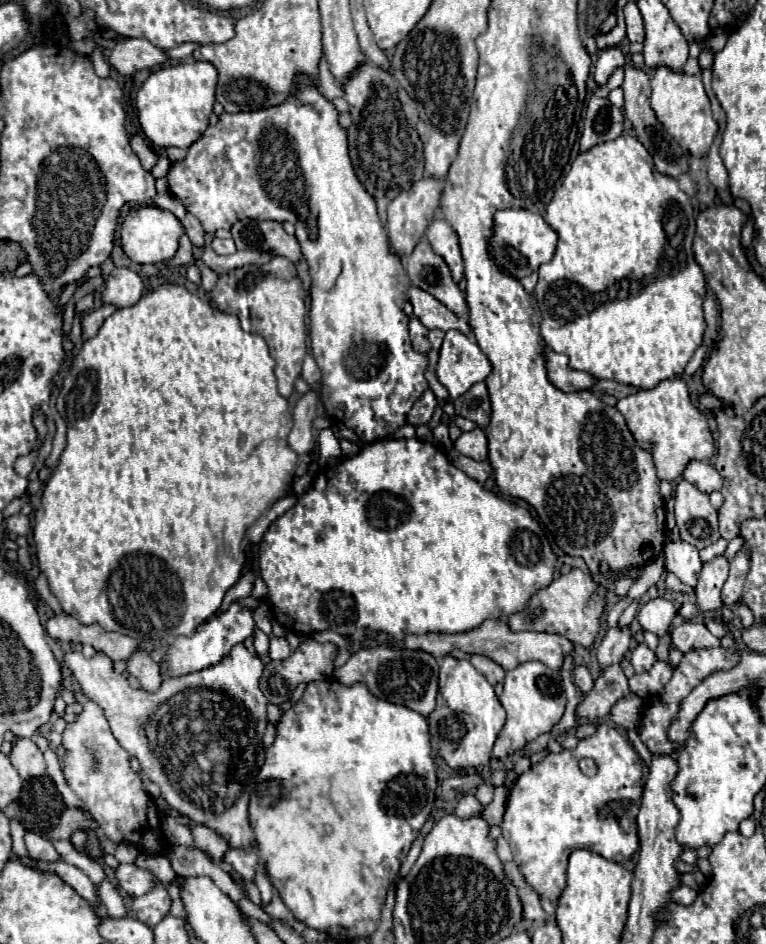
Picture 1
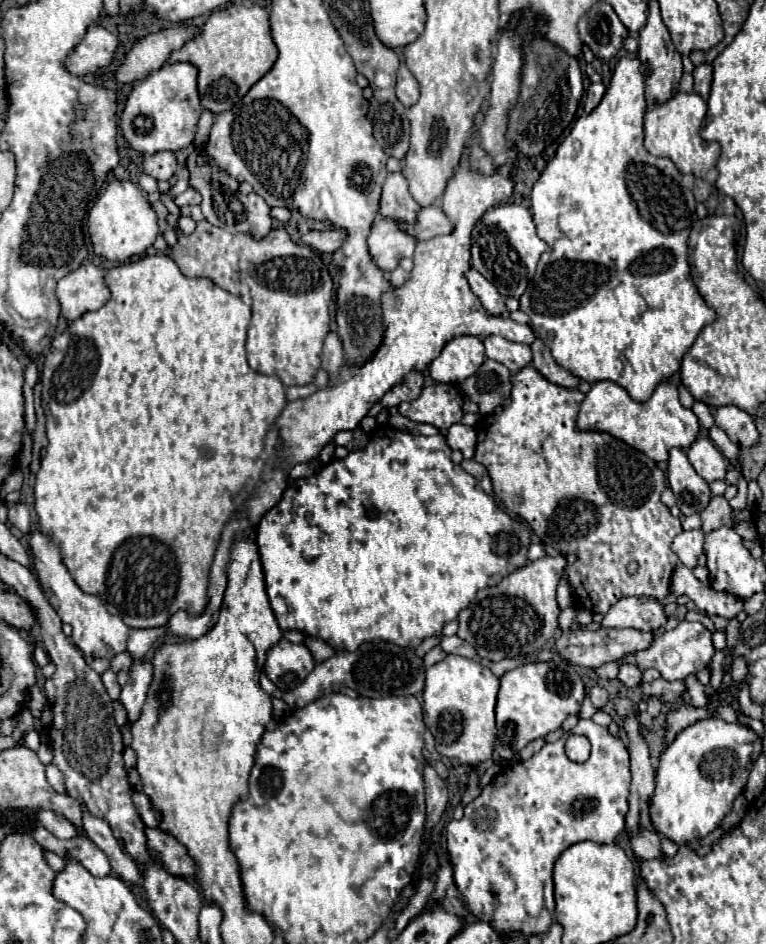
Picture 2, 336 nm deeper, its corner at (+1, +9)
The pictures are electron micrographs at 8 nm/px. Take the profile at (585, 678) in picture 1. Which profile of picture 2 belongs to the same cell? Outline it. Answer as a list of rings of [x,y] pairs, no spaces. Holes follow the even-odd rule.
[[[595,685],[595,687],[591,687],[591,691],[589,691],[589,695],[591,695],[591,701],[593,701],[593,705],[595,705],[595,709],[601,709],[605,703],[607,703],[607,699],[609,699],[609,695],[607,695],[607,691],[603,689],[603,687],[599,687],[599,685]]]

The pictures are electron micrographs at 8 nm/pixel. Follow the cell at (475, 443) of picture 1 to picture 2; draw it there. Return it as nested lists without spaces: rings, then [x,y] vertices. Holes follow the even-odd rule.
[[[457,423],[447,431],[447,443],[451,449],[459,449],[465,459],[473,459],[477,447],[477,433],[473,427]]]

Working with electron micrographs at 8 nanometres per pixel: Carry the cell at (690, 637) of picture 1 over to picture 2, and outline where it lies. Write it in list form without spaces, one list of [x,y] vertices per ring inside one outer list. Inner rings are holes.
[[[681,621],[675,629],[665,631],[657,641],[653,641],[653,645],[649,649],[637,651],[635,659],[643,669],[655,667],[661,671],[661,677],[667,681],[677,681],[677,679],[685,679],[691,673],[697,673],[701,669],[705,669],[711,663],[715,649],[711,645],[711,631],[707,627],[703,627],[699,621],[691,623],[691,621]]]

